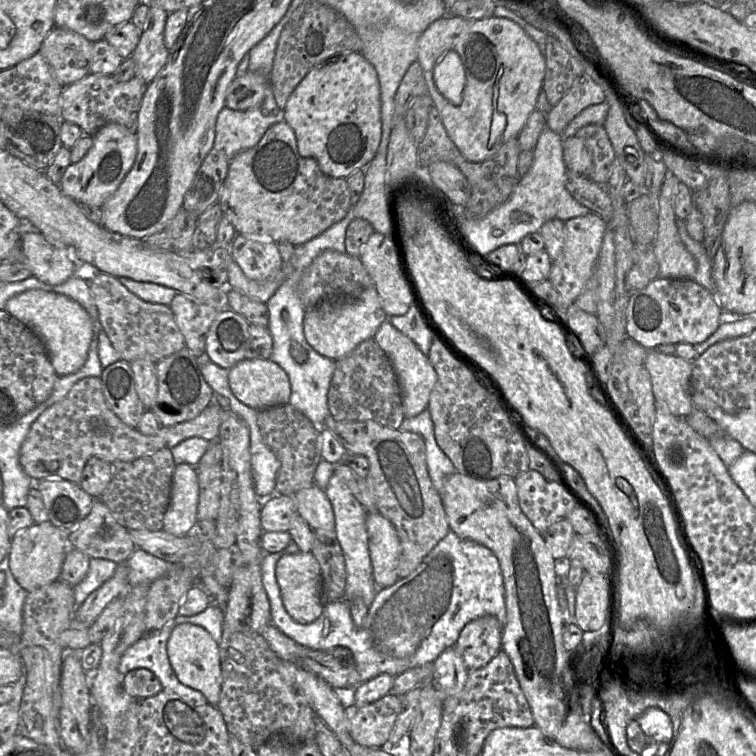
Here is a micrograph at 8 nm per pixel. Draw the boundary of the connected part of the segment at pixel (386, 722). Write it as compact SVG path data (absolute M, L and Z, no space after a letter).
M389 693L377 701L345 709L353 740L369 748L385 748L401 710L401 697Z

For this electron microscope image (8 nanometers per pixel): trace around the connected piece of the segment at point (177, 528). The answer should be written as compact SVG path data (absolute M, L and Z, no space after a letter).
M176 465L170 502L163 518L163 530L174 536L191 534L197 526L199 482L196 467Z

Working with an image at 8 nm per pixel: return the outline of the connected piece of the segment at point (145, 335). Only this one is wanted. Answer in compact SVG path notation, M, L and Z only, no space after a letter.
M98 273L90 281L90 292L97 307L102 330L121 360L131 363L137 359L147 359L158 363L186 347L185 338L170 306L146 302L130 292L118 278L103 273Z

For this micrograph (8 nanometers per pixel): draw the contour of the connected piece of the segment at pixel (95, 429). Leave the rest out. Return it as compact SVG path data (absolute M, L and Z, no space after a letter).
M86 377L77 381L59 402L46 408L31 425L20 448L19 461L33 480L64 479L80 485L87 460L98 457L111 464L133 461L162 449L171 450L182 441L198 437L217 440L225 409L216 402L209 404L194 419L173 426L161 427L153 435L144 435L138 428L123 423L106 404L102 381Z

